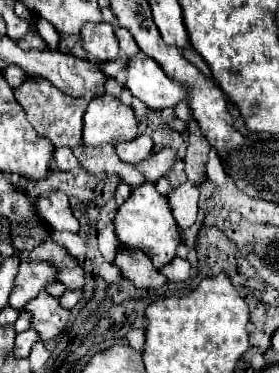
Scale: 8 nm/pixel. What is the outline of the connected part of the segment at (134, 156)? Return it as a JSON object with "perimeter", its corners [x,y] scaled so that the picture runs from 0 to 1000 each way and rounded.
{"perimeter":[[[498,359],[470,381],[419,386],[412,402],[419,402],[419,418],[441,434],[455,434],[455,440],[498,440],[498,434],[513,434],[520,424],[541,418],[541,408],[548,408],[548,375],[527,359]]]}

